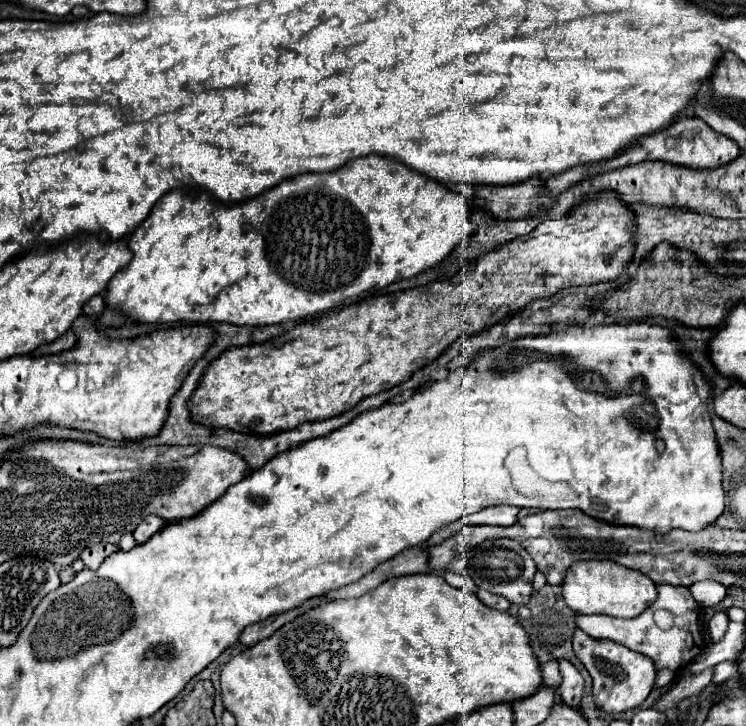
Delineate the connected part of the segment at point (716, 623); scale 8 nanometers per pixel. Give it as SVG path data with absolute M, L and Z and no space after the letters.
M718 611L718 613L712 615L712 619L710 619L710 623L708 623L711 642L718 642L724 637L724 633L726 633L728 629L728 623L730 623L730 619L728 619L728 615L726 615L724 611Z

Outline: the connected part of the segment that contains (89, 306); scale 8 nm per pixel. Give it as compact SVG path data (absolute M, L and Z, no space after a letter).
M96 295L96 297L92 297L86 305L84 305L84 315L88 315L88 317L94 317L94 315L98 315L98 313L102 313L104 311L104 299L100 297L100 295Z

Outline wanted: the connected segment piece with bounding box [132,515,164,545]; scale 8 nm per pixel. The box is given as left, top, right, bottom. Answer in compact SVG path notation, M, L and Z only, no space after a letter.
M146 515L146 517L138 523L138 527L132 531L136 545L146 543L146 541L148 541L154 533L158 533L162 527L164 527L164 521L162 521L162 519L158 519L156 515Z

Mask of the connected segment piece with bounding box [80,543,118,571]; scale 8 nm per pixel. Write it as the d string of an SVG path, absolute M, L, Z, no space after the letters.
M96 543L96 545L86 547L86 549L80 553L80 559L84 561L84 565L86 565L88 569L96 571L96 569L102 565L102 561L104 561L108 555L116 553L116 551L118 551L118 545L112 545L112 543Z

